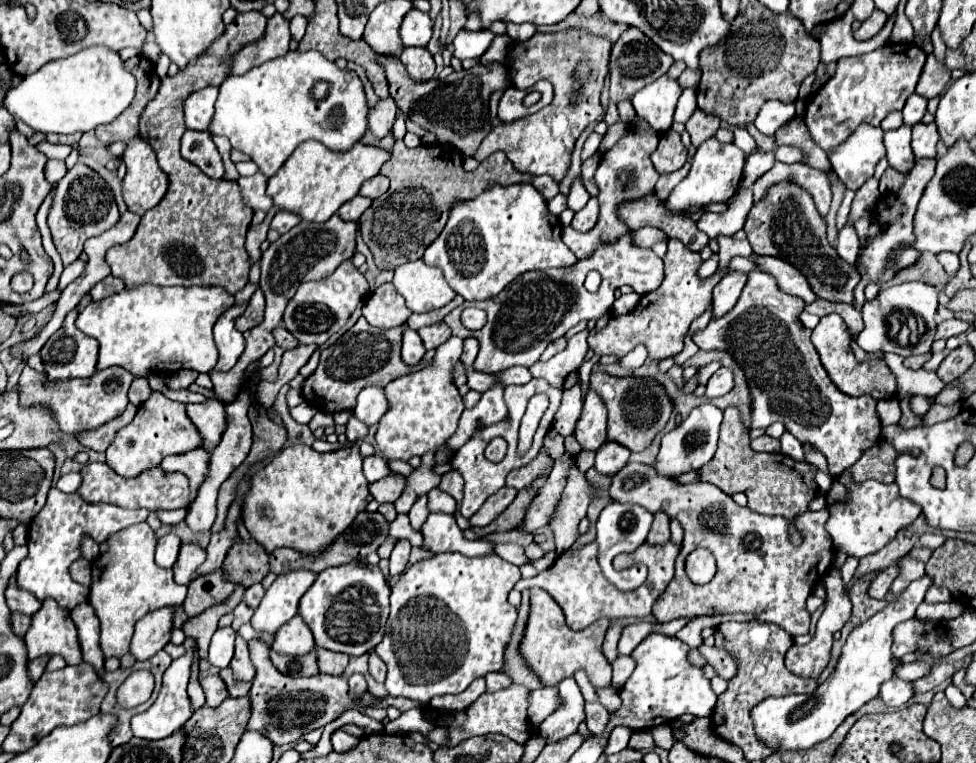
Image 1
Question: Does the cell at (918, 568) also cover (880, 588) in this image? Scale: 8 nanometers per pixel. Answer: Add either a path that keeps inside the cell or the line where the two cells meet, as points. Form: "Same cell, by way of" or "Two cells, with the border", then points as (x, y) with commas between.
Two cells, with the border (890, 597), (890, 589), (892, 583), (900, 574), (900, 568), (898, 563)

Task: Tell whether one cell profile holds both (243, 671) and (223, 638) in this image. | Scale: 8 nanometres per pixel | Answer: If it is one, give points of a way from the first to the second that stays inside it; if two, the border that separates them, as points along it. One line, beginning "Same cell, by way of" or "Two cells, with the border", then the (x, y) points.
Two cells, with the border (230, 666), (231, 660), (233, 659), (235, 653), (235, 638), (237, 637), (237, 635)

